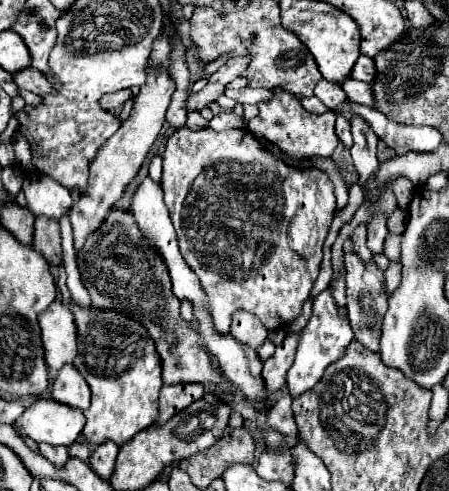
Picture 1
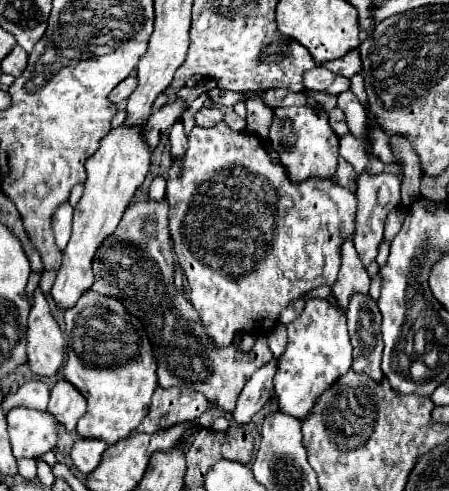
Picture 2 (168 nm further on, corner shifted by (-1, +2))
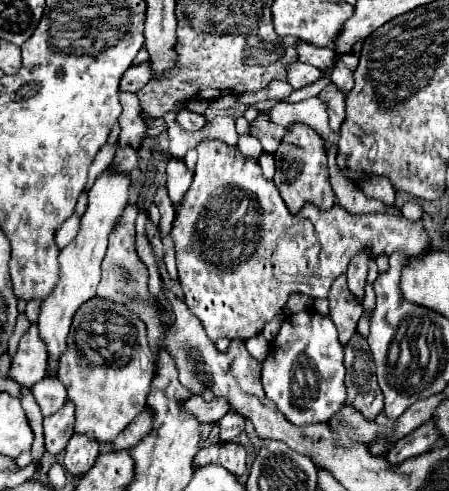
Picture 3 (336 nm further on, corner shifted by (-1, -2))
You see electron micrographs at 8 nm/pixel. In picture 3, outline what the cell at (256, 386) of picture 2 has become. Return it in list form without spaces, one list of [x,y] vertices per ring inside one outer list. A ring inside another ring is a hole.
[[[228,412],[218,424],[220,424],[220,440],[234,440],[238,438],[242,432],[244,432],[244,422],[246,418],[242,414],[236,414],[236,412]]]

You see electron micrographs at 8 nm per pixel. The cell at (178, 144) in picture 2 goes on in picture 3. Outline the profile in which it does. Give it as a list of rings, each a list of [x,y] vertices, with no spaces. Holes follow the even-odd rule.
[[[170,158],[168,168],[166,168],[166,188],[174,206],[180,204],[180,196],[184,196],[190,182],[192,182],[192,172],[186,168],[184,160]]]

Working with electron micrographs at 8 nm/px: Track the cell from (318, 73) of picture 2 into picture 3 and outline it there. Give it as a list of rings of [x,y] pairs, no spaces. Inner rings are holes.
[[[296,62],[296,64],[288,66],[288,84],[294,90],[300,90],[300,88],[304,88],[304,86],[308,86],[320,78],[322,78],[322,72],[318,68],[312,68],[310,64]]]

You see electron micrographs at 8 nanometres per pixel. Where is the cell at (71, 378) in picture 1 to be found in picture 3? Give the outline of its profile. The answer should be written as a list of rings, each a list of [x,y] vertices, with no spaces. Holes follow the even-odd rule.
[[[70,400],[56,414],[44,418],[44,440],[50,454],[60,454],[66,448],[68,436],[74,434],[74,420],[74,404]]]

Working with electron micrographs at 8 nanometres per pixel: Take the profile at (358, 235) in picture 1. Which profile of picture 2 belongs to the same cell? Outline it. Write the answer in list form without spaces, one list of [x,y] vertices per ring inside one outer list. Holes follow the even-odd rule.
[[[352,238],[344,242],[342,246],[342,266],[338,272],[338,280],[332,286],[332,296],[338,302],[340,310],[348,308],[348,300],[352,294],[368,294],[370,278],[366,274],[366,268],[362,266]]]

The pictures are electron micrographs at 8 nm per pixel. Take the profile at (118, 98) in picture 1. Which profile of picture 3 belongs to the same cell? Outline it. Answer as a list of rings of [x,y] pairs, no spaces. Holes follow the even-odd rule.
[[[148,62],[140,66],[132,66],[124,72],[122,82],[120,82],[120,92],[132,92],[136,94],[140,88],[144,88],[146,82],[150,82],[152,72],[148,72]]]

